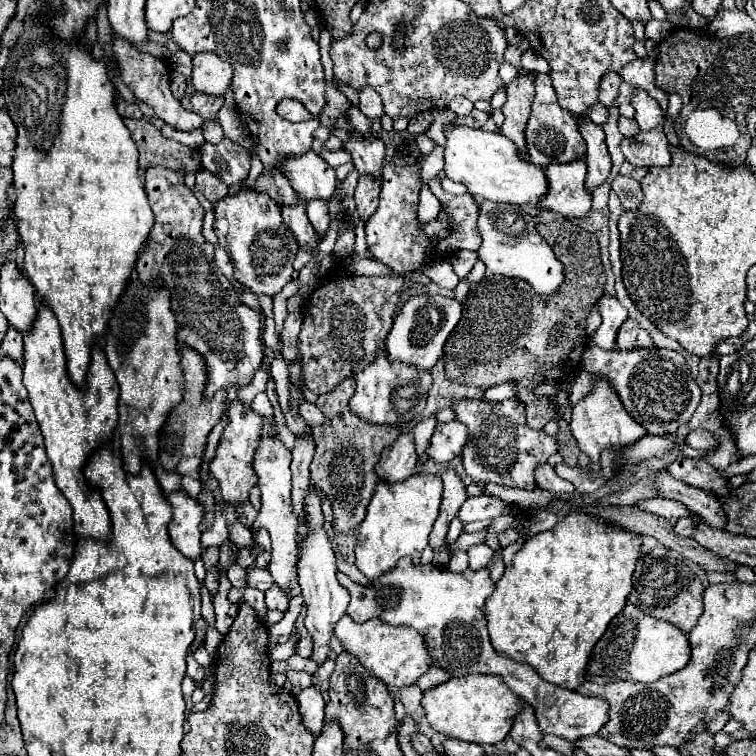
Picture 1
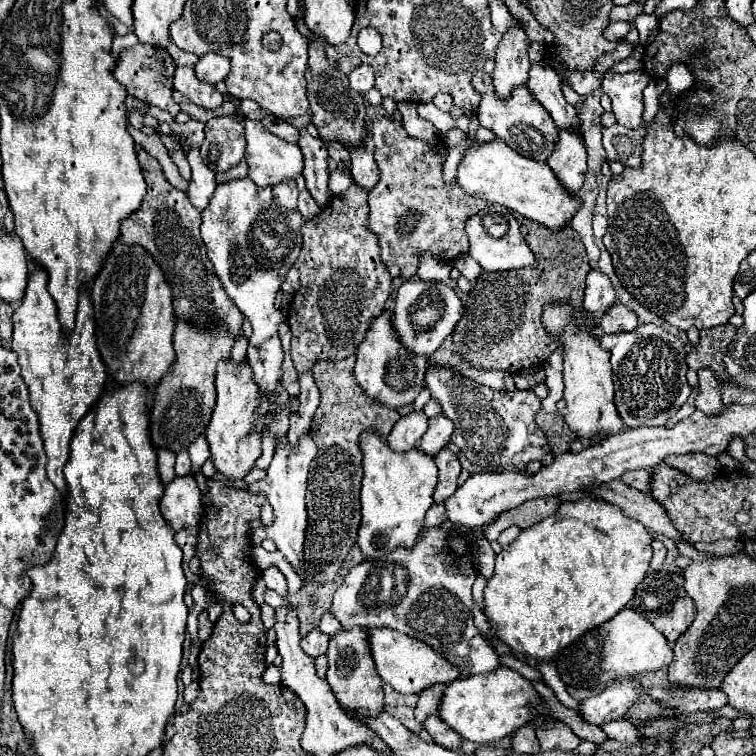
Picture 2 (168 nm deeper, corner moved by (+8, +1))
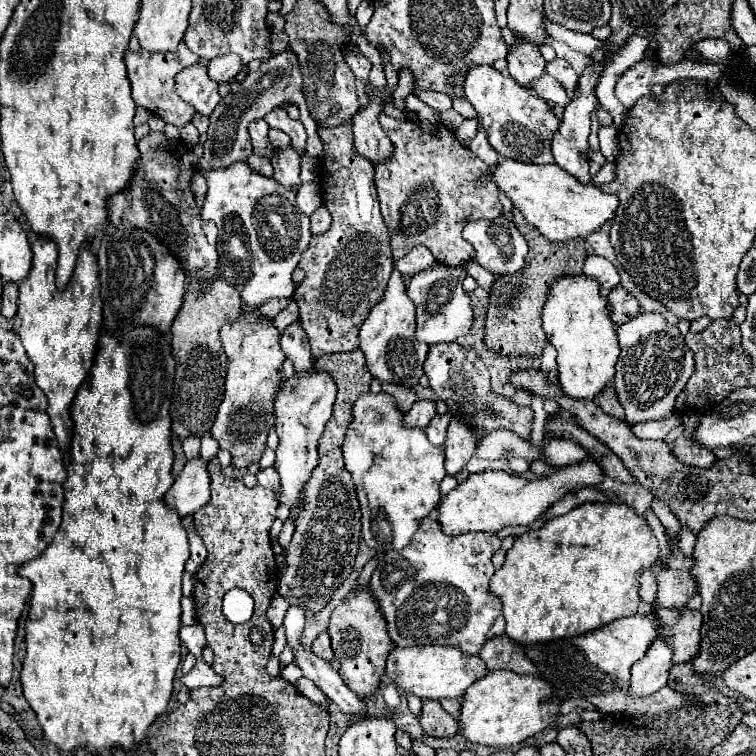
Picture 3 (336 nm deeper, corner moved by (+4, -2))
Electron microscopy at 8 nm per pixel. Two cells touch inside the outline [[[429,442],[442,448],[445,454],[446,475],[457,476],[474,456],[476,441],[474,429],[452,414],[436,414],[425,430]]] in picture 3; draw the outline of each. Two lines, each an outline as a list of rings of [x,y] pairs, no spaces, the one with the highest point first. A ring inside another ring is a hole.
[[[436,414],[425,430],[429,442],[437,448],[442,448],[447,438],[447,430],[452,419],[452,414]]]
[[[452,416],[442,449],[445,454],[446,475],[457,476],[463,468],[466,468],[471,456],[474,456],[476,449],[474,429],[468,427],[468,424],[459,417]]]

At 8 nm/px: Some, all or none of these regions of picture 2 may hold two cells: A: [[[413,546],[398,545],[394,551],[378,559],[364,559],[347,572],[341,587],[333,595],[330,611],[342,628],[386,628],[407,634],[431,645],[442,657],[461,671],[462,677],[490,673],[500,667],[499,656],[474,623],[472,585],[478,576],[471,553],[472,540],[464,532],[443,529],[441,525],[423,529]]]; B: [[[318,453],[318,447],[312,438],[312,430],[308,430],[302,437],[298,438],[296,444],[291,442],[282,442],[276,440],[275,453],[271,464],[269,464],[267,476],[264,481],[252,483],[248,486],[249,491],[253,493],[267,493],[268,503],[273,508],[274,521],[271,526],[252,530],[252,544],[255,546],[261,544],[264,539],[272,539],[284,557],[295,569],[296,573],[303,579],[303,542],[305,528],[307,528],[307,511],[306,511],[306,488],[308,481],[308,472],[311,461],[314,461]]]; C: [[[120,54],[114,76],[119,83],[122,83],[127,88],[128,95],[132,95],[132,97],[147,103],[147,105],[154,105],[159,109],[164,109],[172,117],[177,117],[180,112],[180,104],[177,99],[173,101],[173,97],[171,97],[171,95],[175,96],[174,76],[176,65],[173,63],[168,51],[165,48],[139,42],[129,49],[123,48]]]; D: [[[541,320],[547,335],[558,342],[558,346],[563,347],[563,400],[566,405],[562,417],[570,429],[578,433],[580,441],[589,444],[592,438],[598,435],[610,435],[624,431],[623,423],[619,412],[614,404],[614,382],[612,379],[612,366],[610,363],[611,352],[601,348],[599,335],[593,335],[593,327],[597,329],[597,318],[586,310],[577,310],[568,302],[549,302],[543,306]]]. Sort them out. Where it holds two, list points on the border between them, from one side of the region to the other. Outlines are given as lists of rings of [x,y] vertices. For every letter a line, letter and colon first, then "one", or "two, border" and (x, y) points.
A: one
B: one
C: one
D: one

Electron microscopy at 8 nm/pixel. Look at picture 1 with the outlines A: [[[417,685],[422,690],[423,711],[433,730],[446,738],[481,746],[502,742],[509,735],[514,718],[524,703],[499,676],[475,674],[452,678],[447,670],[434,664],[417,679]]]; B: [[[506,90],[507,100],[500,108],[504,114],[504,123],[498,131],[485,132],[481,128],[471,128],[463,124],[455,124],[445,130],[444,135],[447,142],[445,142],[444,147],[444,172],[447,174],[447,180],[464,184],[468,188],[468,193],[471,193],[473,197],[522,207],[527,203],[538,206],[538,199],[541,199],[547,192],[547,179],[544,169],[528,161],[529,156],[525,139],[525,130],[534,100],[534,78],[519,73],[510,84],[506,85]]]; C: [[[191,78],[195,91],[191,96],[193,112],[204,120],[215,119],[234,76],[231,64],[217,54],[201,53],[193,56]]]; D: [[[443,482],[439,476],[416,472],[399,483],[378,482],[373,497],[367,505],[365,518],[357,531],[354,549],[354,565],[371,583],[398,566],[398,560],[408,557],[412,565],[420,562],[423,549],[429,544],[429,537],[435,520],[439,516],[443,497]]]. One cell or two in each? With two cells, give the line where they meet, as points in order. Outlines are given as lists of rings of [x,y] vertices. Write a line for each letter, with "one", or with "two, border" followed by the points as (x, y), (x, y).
A: two, border (452, 678), (437, 684), (422, 691)
B: two, border (499, 129), (513, 145), (527, 160)
C: two, border (195, 91), (209, 94), (223, 97)
D: one

